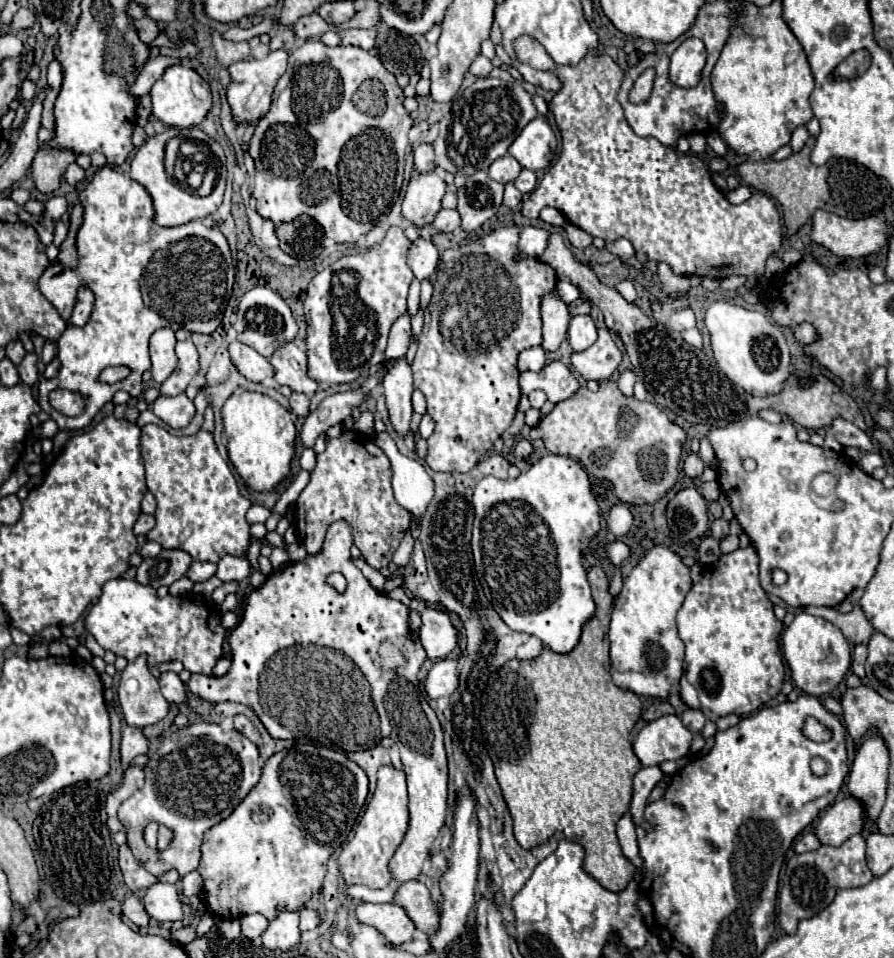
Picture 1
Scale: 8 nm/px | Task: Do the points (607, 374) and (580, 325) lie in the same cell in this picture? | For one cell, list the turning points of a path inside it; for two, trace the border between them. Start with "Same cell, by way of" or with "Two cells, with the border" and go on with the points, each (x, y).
Two cells, with the border (573, 352), (584, 352), (585, 350), (592, 348), (593, 344), (597, 342), (597, 338), (600, 333)

